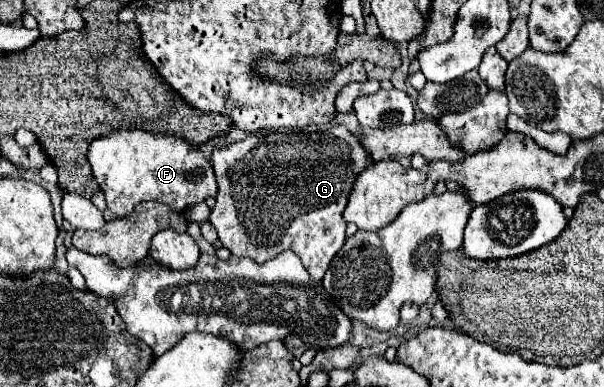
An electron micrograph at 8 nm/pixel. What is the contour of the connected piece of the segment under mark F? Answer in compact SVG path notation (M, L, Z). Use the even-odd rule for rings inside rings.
M116 130L90 142L88 162L92 174L106 196L114 216L128 216L144 200L158 200L172 210L184 212L190 206L216 196L218 186L212 164L202 152L180 138L152 134L144 130Z

